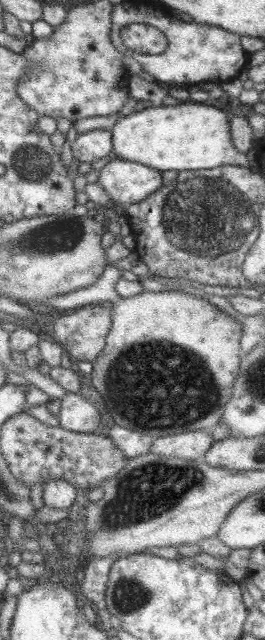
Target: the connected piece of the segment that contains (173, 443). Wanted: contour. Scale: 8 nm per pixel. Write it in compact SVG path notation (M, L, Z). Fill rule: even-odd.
M198 430L160 437L153 443L151 452L164 457L195 460L205 457L215 442L211 432Z

